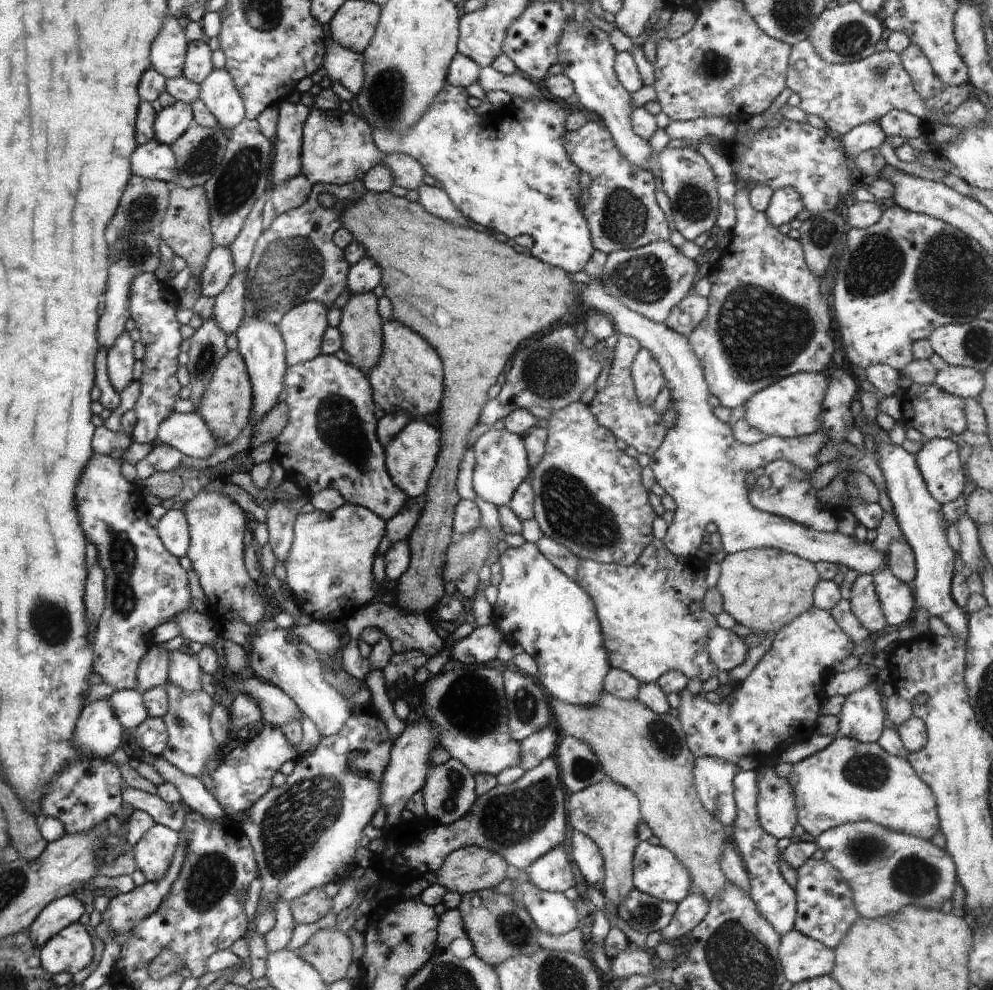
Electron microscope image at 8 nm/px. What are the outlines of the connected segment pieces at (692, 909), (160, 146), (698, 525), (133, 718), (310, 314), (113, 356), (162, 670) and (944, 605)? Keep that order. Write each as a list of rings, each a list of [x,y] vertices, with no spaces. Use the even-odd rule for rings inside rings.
[[[693,889],[677,904],[672,920],[660,931],[661,937],[676,943],[688,936],[691,930],[706,916],[709,902]]]
[[[156,138],[141,144],[134,156],[131,158],[132,170],[137,175],[145,179],[154,179],[157,181],[164,181],[171,184],[174,177],[177,176],[179,170],[177,166],[177,158],[171,146],[158,142]]]
[[[598,279],[579,287],[578,300],[586,309],[612,316],[616,333],[636,338],[641,347],[649,350],[661,367],[666,386],[670,390],[670,404],[677,414],[676,424],[666,433],[649,462],[655,480],[676,503],[672,523],[663,538],[670,553],[679,557],[694,555],[700,544],[707,541],[704,529],[712,522],[716,524],[726,554],[775,548],[813,563],[826,561],[838,566],[844,564],[860,575],[872,575],[888,568],[888,554],[877,550],[868,540],[857,542],[854,536],[838,531],[818,532],[788,518],[758,510],[749,501],[744,482],[746,474],[765,467],[772,461],[789,460],[812,474],[819,466],[816,454],[829,440],[822,431],[791,439],[767,436],[751,445],[738,442],[732,434],[730,423],[718,419],[713,413],[714,408],[708,403],[710,392],[703,368],[687,337],[668,328],[664,323],[651,321],[625,307]]]
[[[134,689],[114,691],[108,698],[116,720],[124,730],[134,730],[149,716],[143,696]]]
[[[307,302],[291,308],[277,326],[285,342],[285,359],[288,366],[294,366],[315,359],[321,354],[321,342],[327,323],[327,308],[319,302]]]
[[[128,332],[122,333],[106,355],[109,381],[119,393],[136,382],[136,338]]]
[[[152,646],[138,668],[138,681],[147,691],[154,687],[164,687],[169,680],[169,652]]]
[[[882,431],[881,434],[883,438],[877,448],[878,466],[884,475],[893,514],[915,556],[916,576],[912,589],[916,605],[926,608],[930,616],[938,616],[950,628],[951,634],[966,639],[969,629],[967,620],[951,595],[951,582],[960,563],[957,553],[952,550],[946,539],[947,526],[942,516],[942,505],[928,492],[915,455],[908,453],[902,445],[893,445],[886,432]]]

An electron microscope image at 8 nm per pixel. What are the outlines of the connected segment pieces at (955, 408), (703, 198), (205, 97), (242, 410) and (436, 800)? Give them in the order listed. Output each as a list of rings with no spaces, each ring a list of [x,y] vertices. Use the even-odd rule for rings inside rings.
[[[913,383],[899,395],[902,416],[900,423],[915,428],[926,441],[933,438],[956,439],[967,428],[965,417],[965,399],[954,396],[938,385],[919,385]]]
[[[663,149],[656,155],[662,177],[660,188],[667,194],[674,212],[674,230],[686,240],[693,241],[696,236],[714,228],[719,215],[719,196],[715,174],[708,161],[694,149]]]
[[[225,68],[215,69],[199,84],[199,97],[228,132],[245,119],[245,106],[234,79]]]
[[[238,350],[228,353],[212,377],[204,393],[202,405],[198,408],[198,414],[203,418],[211,433],[215,436],[218,446],[230,444],[232,440],[238,438],[242,428],[248,424],[251,418],[253,407],[253,390],[247,368]]]
[[[454,757],[444,764],[431,766],[421,793],[427,816],[445,825],[462,818],[472,808],[478,797],[475,791],[474,774],[464,766],[463,762]]]

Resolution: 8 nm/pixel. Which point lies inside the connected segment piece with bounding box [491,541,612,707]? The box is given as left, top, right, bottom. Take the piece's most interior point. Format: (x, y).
(550, 615)

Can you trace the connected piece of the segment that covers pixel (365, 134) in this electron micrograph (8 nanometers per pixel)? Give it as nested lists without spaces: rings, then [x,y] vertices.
[[[311,107],[303,126],[301,174],[313,185],[345,185],[364,178],[365,172],[382,164],[386,154],[373,141],[373,129],[356,110],[345,113],[340,109],[322,110]]]

